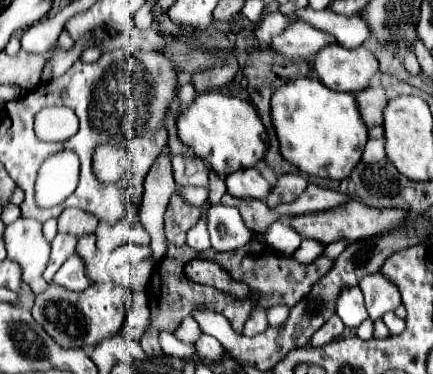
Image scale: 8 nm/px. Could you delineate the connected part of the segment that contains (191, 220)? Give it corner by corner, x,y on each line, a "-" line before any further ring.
172,194
170,204
164,214
164,230
170,244
186,244
186,232
192,228
200,218
200,210
184,202
178,194

